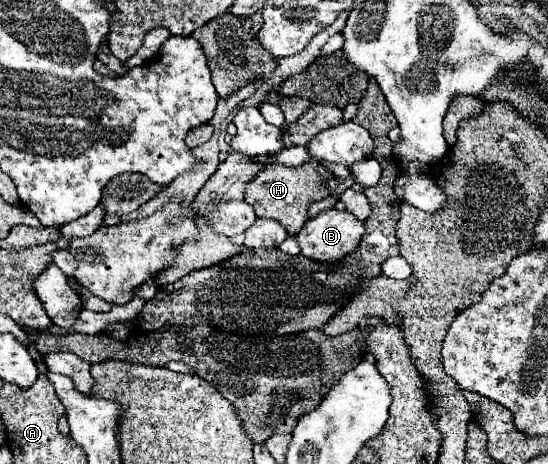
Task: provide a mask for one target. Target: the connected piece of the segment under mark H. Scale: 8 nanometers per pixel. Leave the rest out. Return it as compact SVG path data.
M269 163L245 189L245 201L249 205L253 205L257 217L267 217L267 219L275 219L279 221L289 235L297 235L299 229L305 225L307 221L307 209L311 203L321 201L325 197L329 197L329 189L327 189L327 181L329 181L331 173L321 165L321 163L311 163L311 173L309 173L309 165L301 165L301 167L287 167L287 165L279 165L279 163Z

